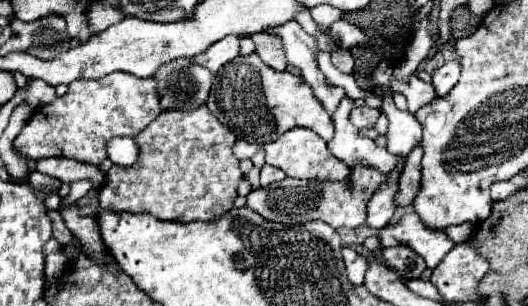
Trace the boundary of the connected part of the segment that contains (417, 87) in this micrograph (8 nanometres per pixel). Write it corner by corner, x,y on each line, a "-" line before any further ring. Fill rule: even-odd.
391,76
391,92
399,92
407,98
409,102
409,112
415,114
421,106
429,104
435,98
435,90
433,84
427,84
423,80
419,80
417,76
409,76
409,78
395,78

